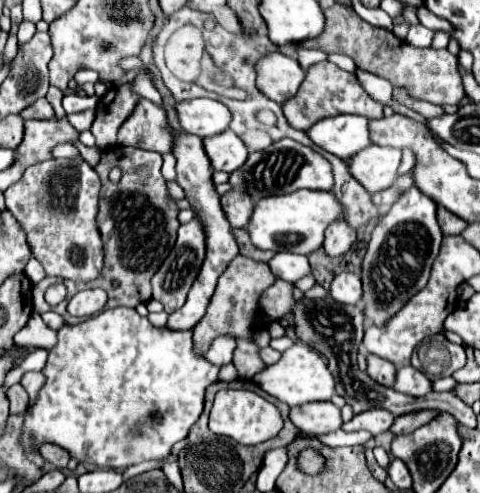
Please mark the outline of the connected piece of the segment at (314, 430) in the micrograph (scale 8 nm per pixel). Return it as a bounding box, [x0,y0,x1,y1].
[290,402,342,434]

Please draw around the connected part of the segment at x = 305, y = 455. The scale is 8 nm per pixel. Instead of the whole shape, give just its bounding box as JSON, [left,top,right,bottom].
[298,450,324,474]

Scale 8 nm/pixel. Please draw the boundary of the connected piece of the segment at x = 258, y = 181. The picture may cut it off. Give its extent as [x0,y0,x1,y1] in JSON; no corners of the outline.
[228,138,332,200]

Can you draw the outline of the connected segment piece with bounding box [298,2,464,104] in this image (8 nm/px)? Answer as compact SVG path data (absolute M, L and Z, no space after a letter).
M340 2L324 10L324 16L324 32L312 40L304 40L298 46L318 50L322 48L322 52L326 54L346 54L356 62L358 68L388 78L396 88L404 88L416 100L426 100L430 104L460 104L460 100L464 98L464 86L456 68L456 56L452 56L448 50L416 48L406 40L396 38L390 30L368 24L354 12L354 8L348 8Z

